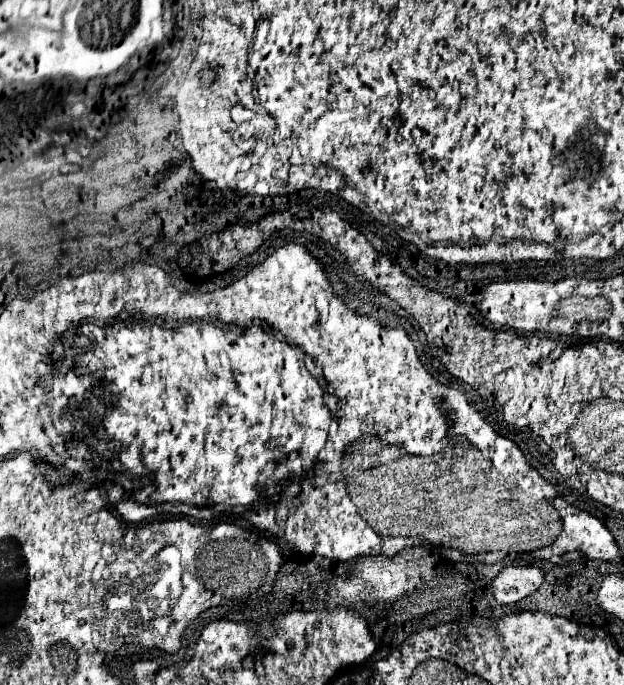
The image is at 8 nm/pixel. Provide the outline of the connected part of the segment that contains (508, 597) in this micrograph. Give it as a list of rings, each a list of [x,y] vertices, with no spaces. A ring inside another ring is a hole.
[[[504,567],[492,583],[494,599],[500,605],[512,605],[526,599],[544,583],[544,571],[538,567]]]

